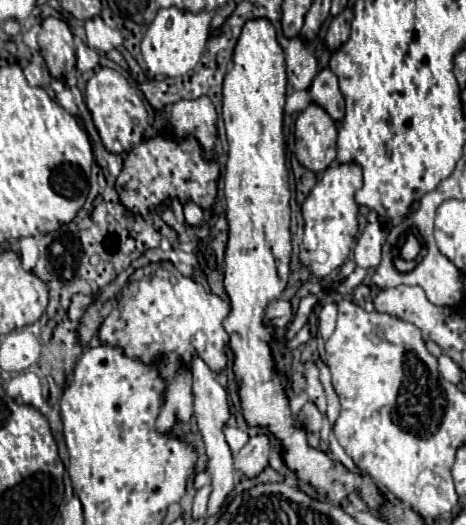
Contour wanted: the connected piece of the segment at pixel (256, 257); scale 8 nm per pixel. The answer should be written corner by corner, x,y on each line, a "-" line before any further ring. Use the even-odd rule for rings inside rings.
251,19
243,25
243,31
237,39
237,45
235,45
235,53
233,53
233,67
227,71
225,75
225,81
223,81
223,119
225,119
225,127
227,127
227,141
229,141
229,159
227,159
227,165
225,165
225,201
227,201
227,219
229,219
229,243
227,243
227,251
225,251
225,291
231,299
231,313
229,317
225,319
225,329
231,337
229,345
231,349
235,351
235,361
233,361
233,369
235,369
235,377
239,379
239,395
241,395
241,407
243,407
243,417
249,425
261,425
261,427
269,427
271,433
275,433
275,437
281,439
283,447
285,447
285,463
295,469
295,473
299,475
299,479
303,481
309,481
311,485
315,485
321,493
327,495
327,499
331,503
343,503
347,493
349,491
355,491
361,495
361,499
367,503
369,509
377,509
381,503
383,503
383,497
381,497
381,491
377,489
377,483
369,477
369,475
355,475
351,471
347,471
343,465
335,463
329,459
327,453
319,451
319,449
313,449
307,445
307,439
305,439
305,433
303,429
297,427
297,423
293,421
291,417
291,409
289,409
289,401
285,397
285,379
279,377
275,371
273,371
273,359
271,359
271,349
269,349
269,341
271,341
271,333
273,329
269,329
267,325
263,325
263,313
265,313
265,307
273,301
273,299
279,299
279,295
283,293
285,285
287,285
287,279
289,279
289,259
291,259
291,233
289,233
289,173
287,173
287,167
285,167
285,139
283,139
283,107
285,107
285,97
287,97
287,69
285,69
285,55
283,55
283,49
277,41
277,31
273,27
273,23
269,19

